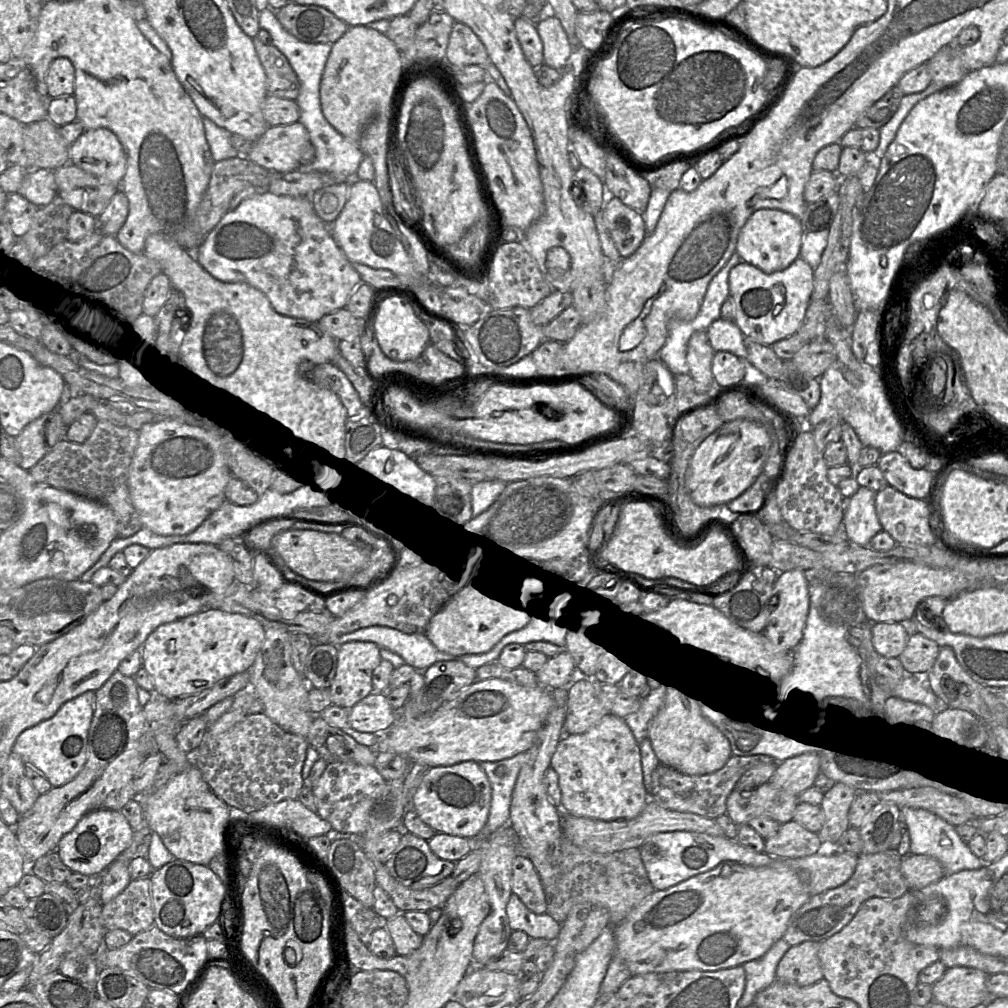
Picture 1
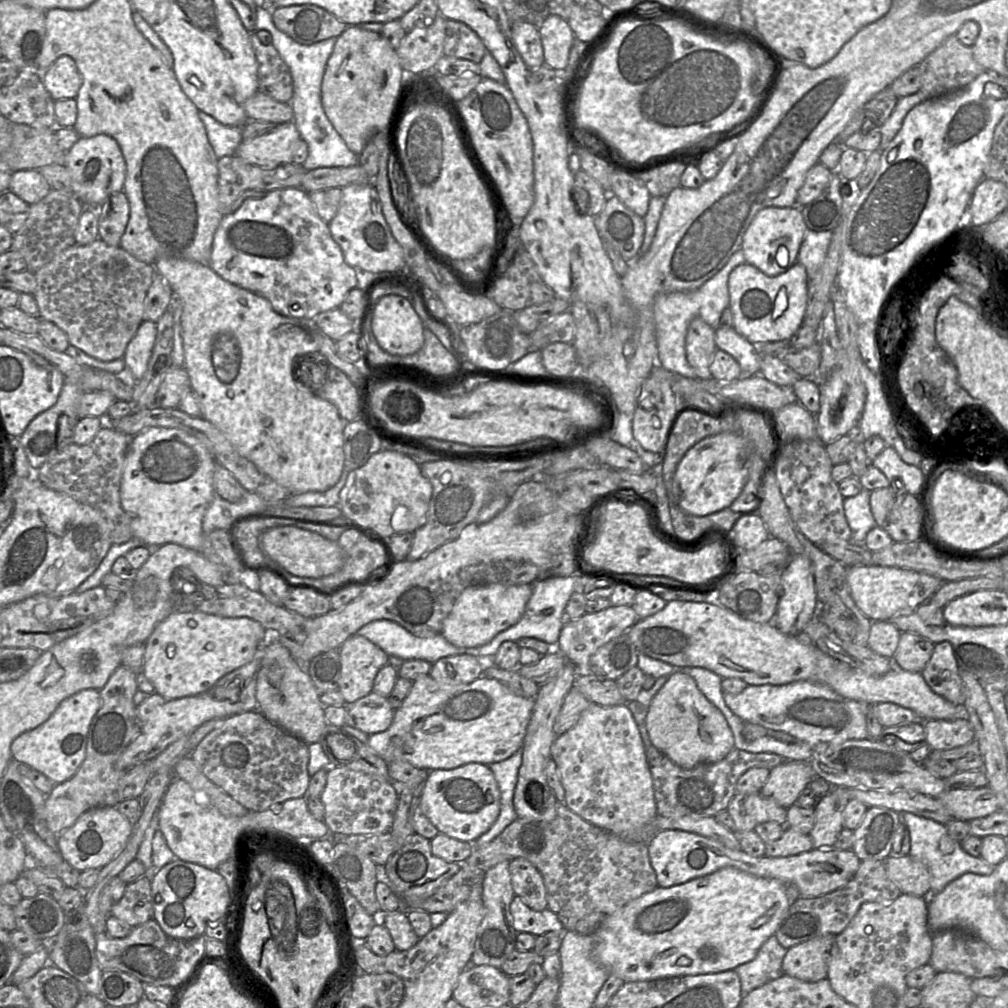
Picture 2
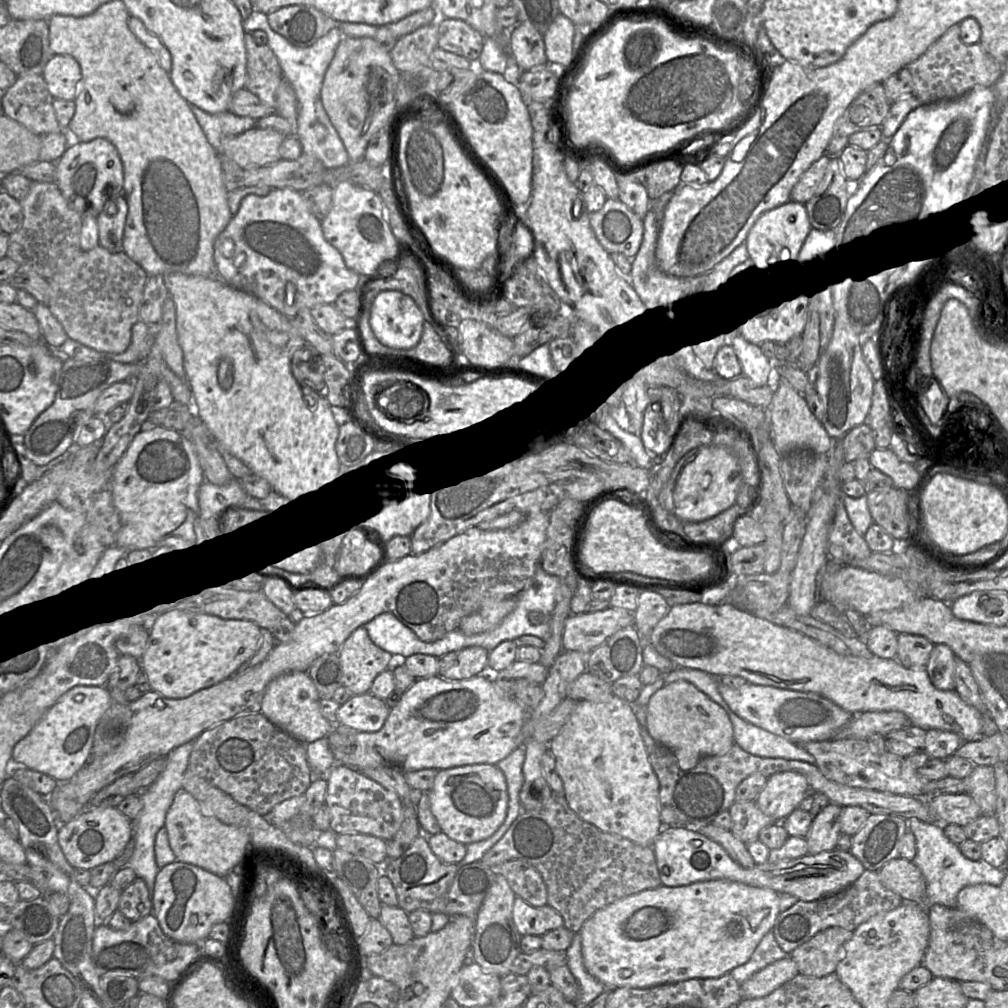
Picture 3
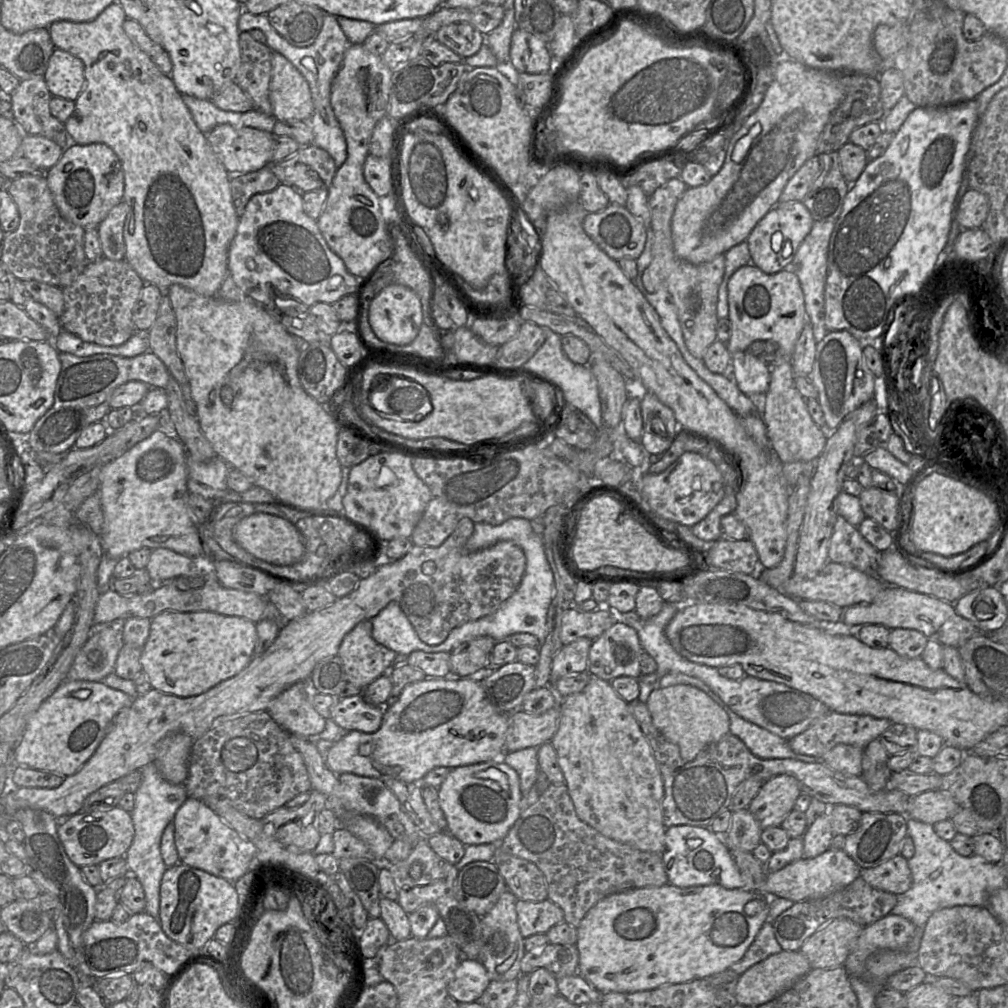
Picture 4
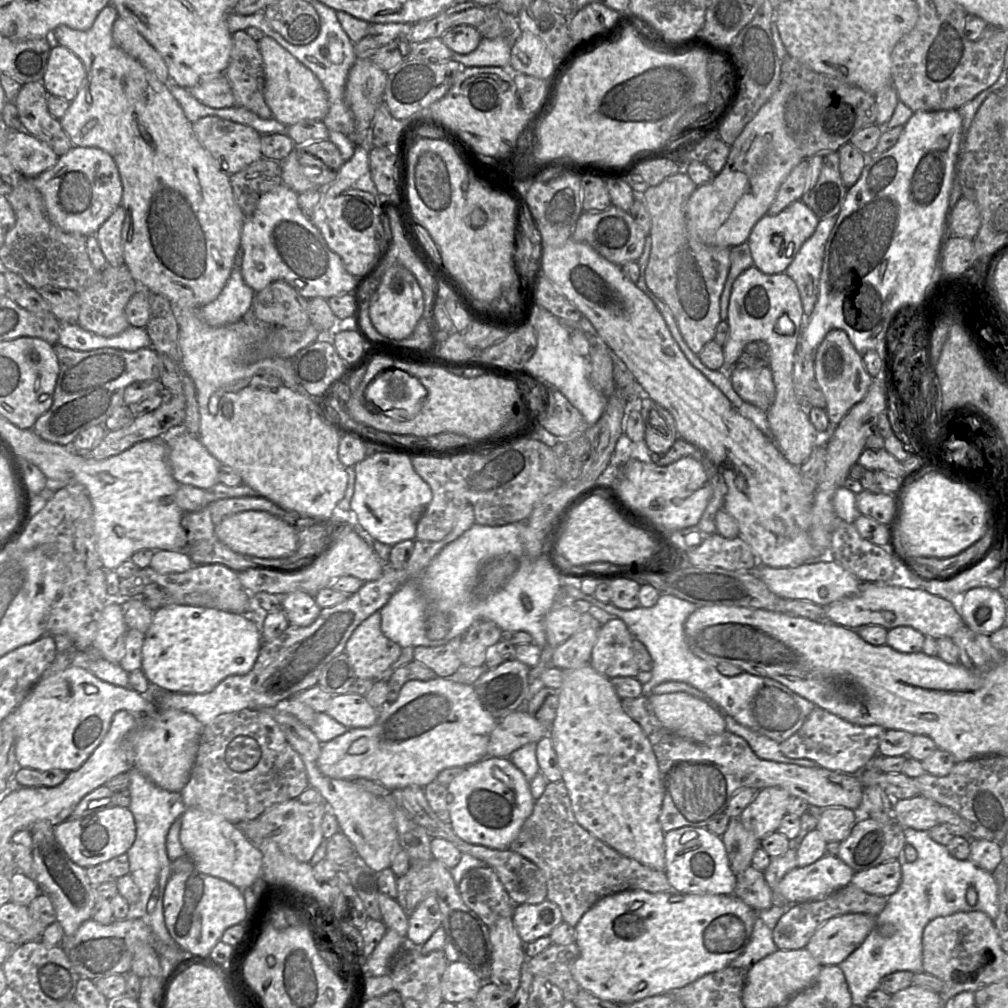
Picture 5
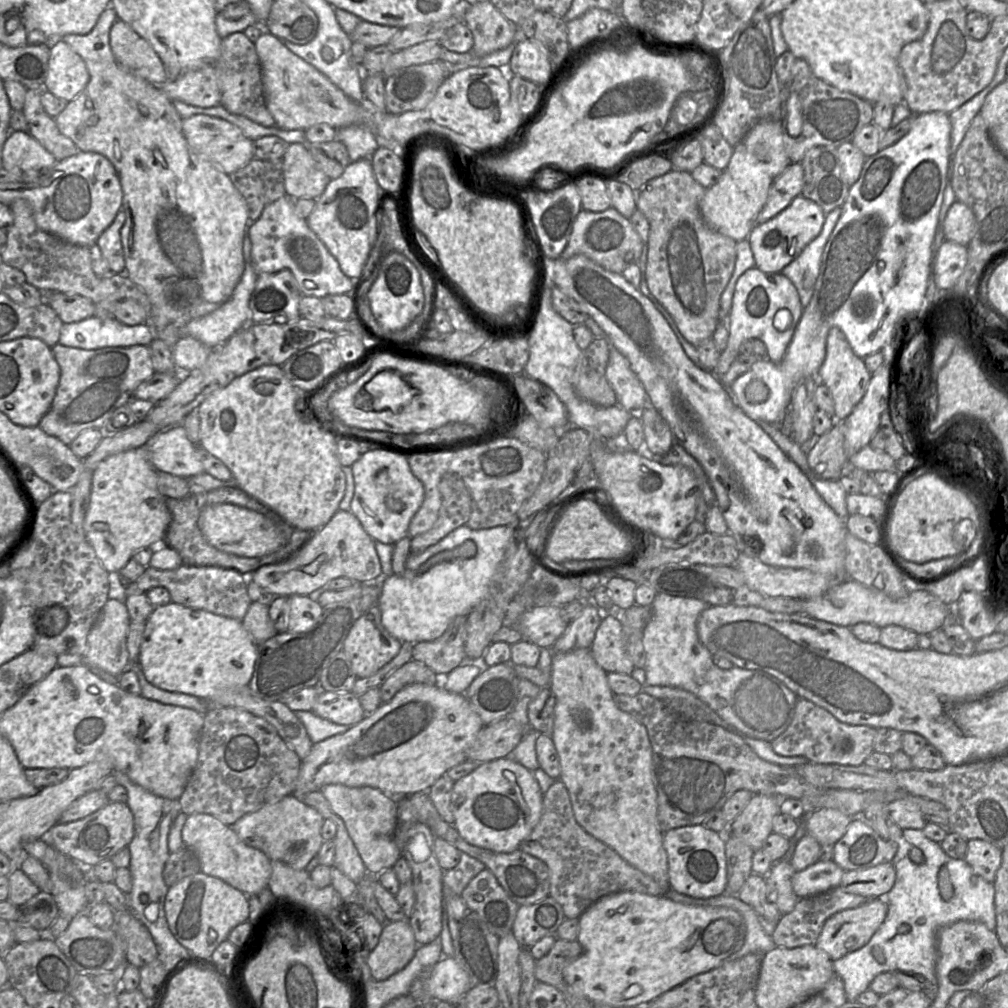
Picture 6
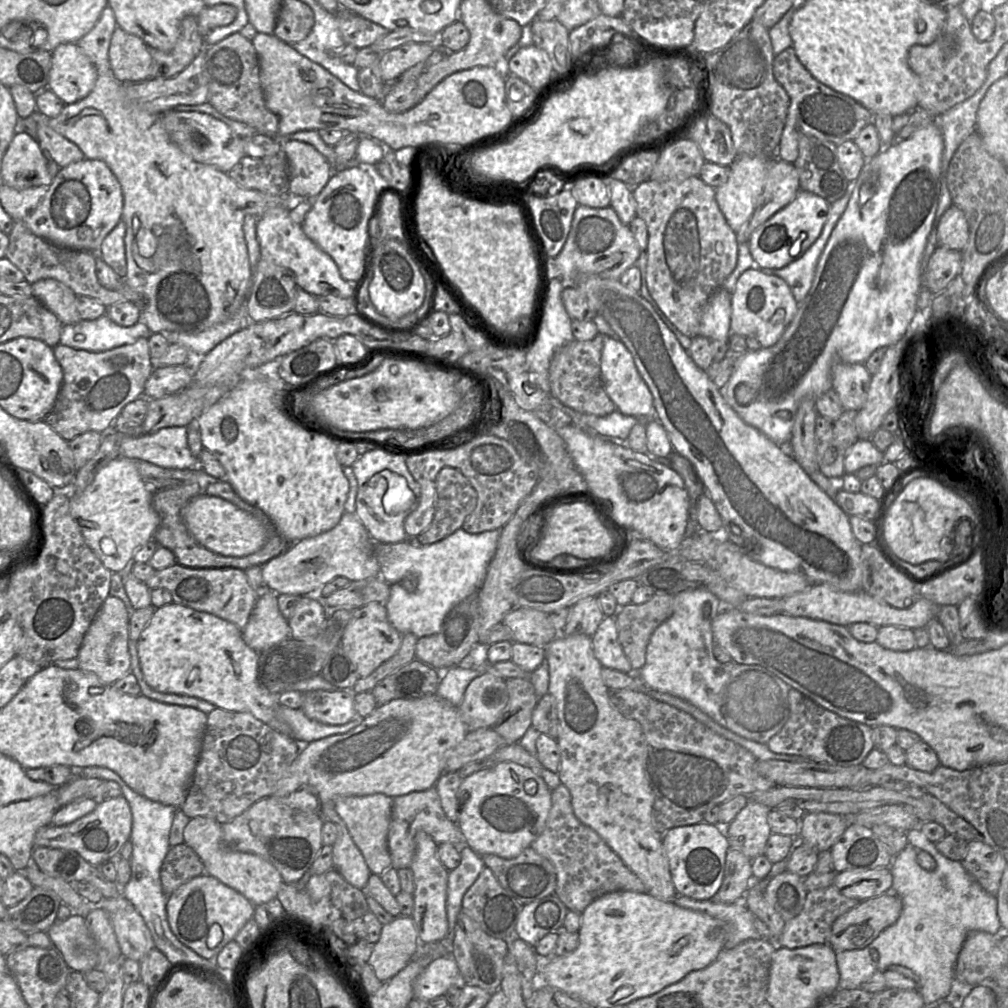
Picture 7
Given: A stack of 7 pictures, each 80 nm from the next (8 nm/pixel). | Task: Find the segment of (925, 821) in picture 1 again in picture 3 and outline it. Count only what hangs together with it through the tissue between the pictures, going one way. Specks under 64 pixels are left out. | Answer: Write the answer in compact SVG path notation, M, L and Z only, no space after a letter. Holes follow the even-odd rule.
M917 818L907 820L909 830L916 841L916 854L912 862L921 870L926 880L926 894L921 904L928 908L934 904L955 907L960 890L976 884L1000 885L1006 875L1003 868L996 868L982 859L971 860L965 857L958 845L953 843L944 833L940 823L929 823Z

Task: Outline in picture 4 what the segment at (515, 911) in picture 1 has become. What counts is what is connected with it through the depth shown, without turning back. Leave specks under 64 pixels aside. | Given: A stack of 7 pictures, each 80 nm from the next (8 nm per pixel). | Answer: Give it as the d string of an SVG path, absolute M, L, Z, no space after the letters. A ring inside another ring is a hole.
M516 900L517 923L522 937L546 934L552 927L564 922L563 911L550 900L534 903Z

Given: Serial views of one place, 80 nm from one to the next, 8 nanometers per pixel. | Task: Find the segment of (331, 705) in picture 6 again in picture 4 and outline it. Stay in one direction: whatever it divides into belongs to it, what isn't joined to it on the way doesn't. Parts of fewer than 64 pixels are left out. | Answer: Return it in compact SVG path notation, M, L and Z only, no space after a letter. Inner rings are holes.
M363 694L337 699L331 719L346 732L375 733L381 726L384 707L368 703Z

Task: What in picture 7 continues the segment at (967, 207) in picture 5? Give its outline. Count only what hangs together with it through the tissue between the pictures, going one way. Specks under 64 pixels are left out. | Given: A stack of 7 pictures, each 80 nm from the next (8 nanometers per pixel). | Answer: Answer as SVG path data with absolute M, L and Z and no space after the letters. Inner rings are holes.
M952 204L941 216L937 227L938 245L962 251L969 238L969 225L964 212Z

